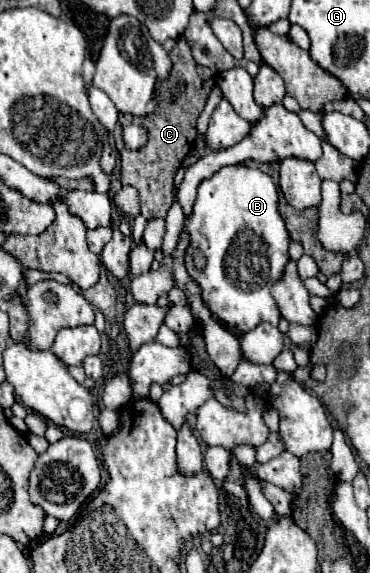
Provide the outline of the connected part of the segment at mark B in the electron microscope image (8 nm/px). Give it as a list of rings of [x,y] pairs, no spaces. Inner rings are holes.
[[[244,164],[224,166],[208,180],[200,182],[198,198],[192,216],[186,220],[186,230],[190,234],[190,246],[186,250],[186,268],[192,280],[200,286],[202,298],[208,308],[224,320],[228,326],[236,326],[242,334],[256,328],[260,322],[270,322],[278,326],[280,310],[270,294],[272,282],[282,276],[282,268],[288,256],[288,230],[278,212],[278,190],[274,180],[258,168],[248,168]],[[200,250],[206,258],[204,268],[194,266],[194,252]]]

